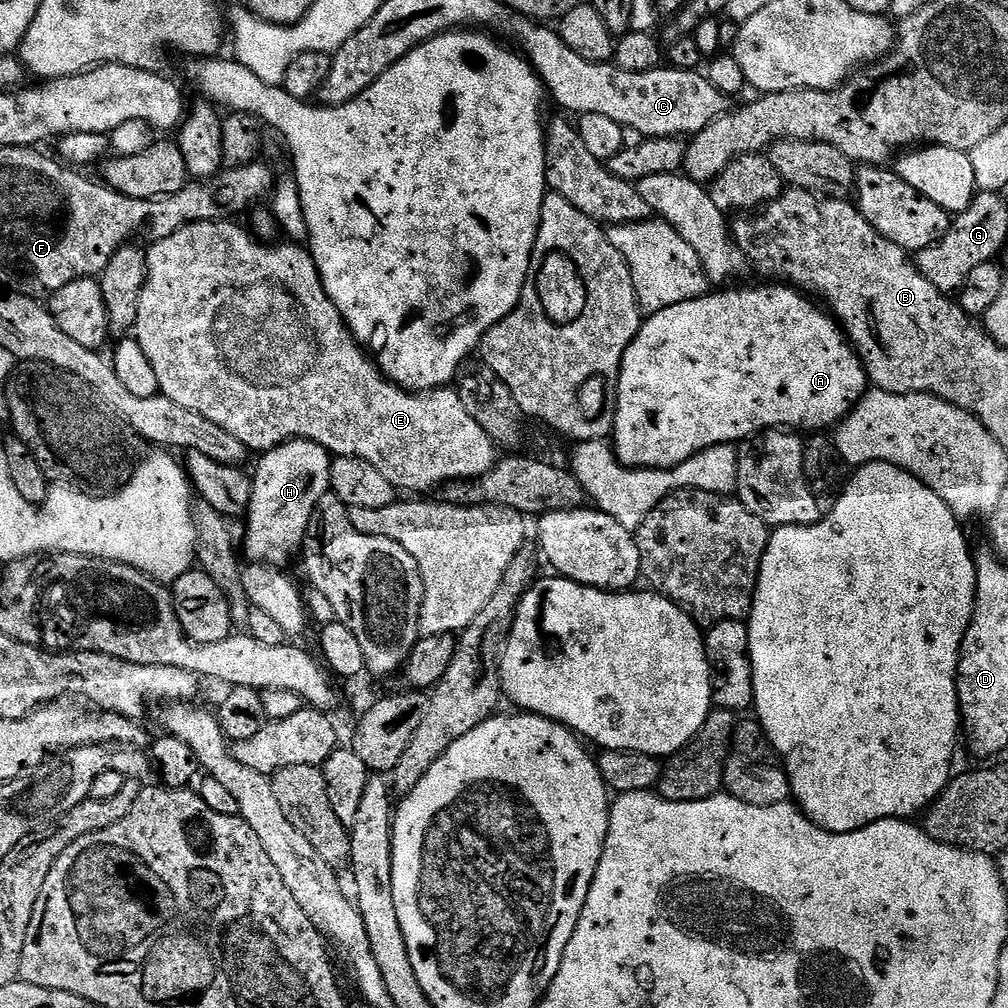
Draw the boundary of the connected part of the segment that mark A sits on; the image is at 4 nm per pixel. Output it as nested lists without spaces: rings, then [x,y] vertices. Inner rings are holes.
[[[772,282],[767,286],[769,288],[752,288],[749,292],[712,290],[699,296],[697,300],[682,302],[661,312],[653,312],[641,323],[634,342],[630,342],[622,358],[616,387],[616,413],[610,437],[614,455],[625,468],[676,468],[702,450],[719,444],[735,445],[749,439],[753,433],[759,434],[765,430],[831,429],[839,424],[855,408],[865,392],[869,391],[870,381],[864,373],[864,364],[856,349],[849,344],[844,329],[835,319],[815,299],[783,282]]]

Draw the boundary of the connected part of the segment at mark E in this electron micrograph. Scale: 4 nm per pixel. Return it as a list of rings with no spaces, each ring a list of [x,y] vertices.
[[[232,220],[187,224],[182,230],[170,234],[170,238],[155,241],[147,249],[148,273],[146,286],[142,286],[142,299],[138,302],[134,338],[138,346],[142,346],[142,354],[148,359],[158,378],[159,395],[170,398],[170,402],[178,402],[178,406],[183,406],[186,410],[194,410],[194,414],[202,414],[202,418],[214,422],[214,426],[222,426],[222,430],[234,434],[234,438],[238,438],[238,442],[242,442],[253,453],[263,454],[288,440],[318,442],[318,446],[322,446],[333,457],[353,456],[370,462],[370,466],[374,466],[374,470],[378,470],[386,478],[386,482],[390,482],[397,490],[404,491],[405,488],[408,492],[428,492],[431,488],[439,489],[453,482],[474,480],[495,468],[498,459],[496,441],[482,430],[482,426],[478,426],[478,422],[474,422],[474,418],[470,418],[466,406],[462,406],[462,398],[458,398],[451,387],[433,388],[427,392],[408,392],[387,380],[374,363],[373,357],[371,360],[360,349],[363,347],[344,325],[332,299],[326,294],[322,278],[318,274],[318,266],[307,247],[296,242],[261,242],[247,227],[239,228],[236,224],[239,223]]]

